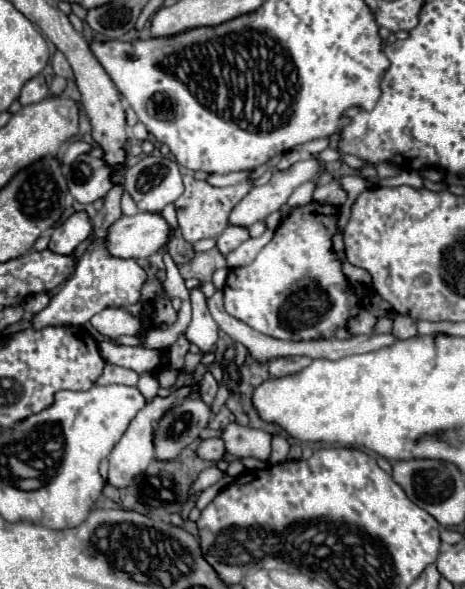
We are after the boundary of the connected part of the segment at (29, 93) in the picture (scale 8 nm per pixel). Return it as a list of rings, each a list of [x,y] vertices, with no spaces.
[[[37,75],[37,77],[33,77],[31,81],[25,83],[19,101],[21,101],[21,105],[31,105],[31,103],[43,101],[47,95],[49,95],[49,89],[47,89],[47,83],[45,83],[45,77]]]

